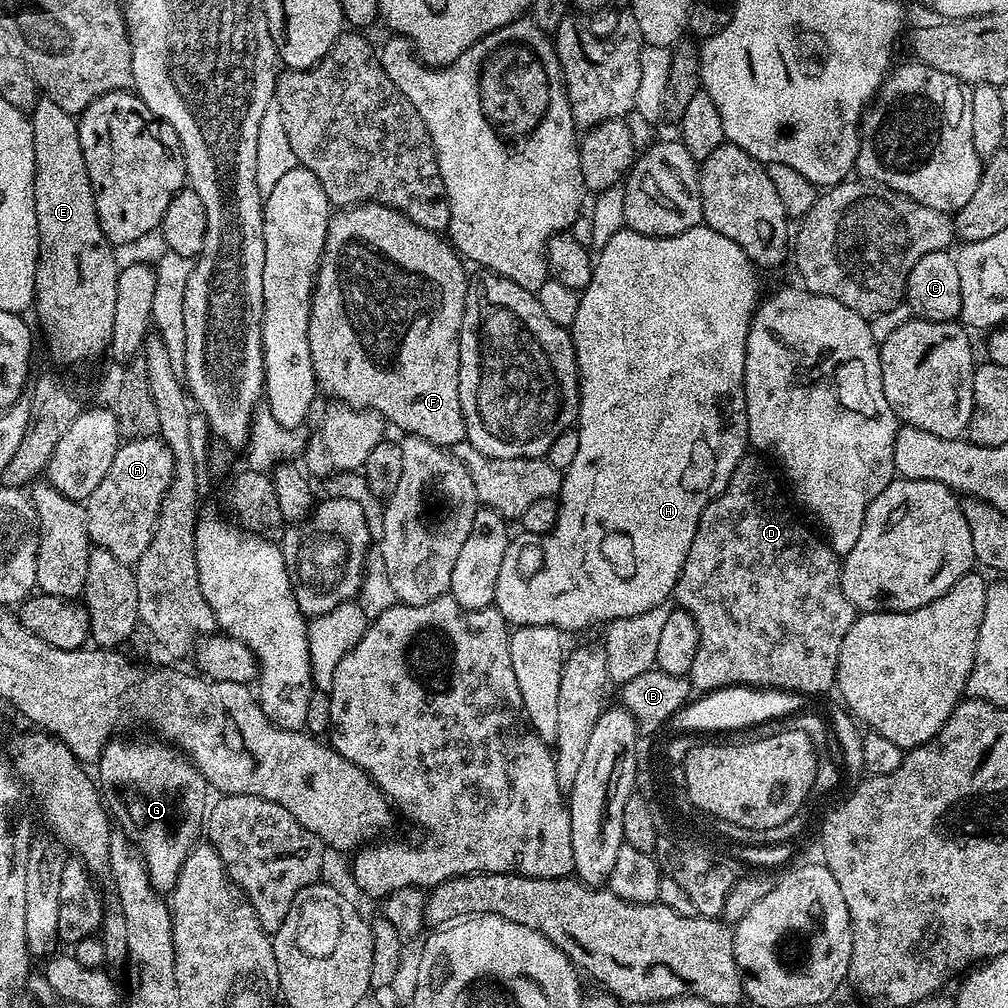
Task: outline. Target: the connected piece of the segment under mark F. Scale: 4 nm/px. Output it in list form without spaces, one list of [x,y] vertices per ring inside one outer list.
[[[358,204],[351,208],[337,211],[335,215],[328,221],[328,237],[326,238],[326,246],[324,247],[324,257],[320,259],[320,268],[316,271],[316,289],[312,292],[312,309],[310,310],[310,330],[308,331],[308,341],[310,342],[310,362],[314,362],[314,374],[316,375],[316,383],[319,391],[324,392],[333,401],[349,404],[352,408],[367,408],[370,412],[376,412],[383,416],[389,425],[392,424],[396,428],[401,428],[401,433],[409,436],[417,436],[426,442],[436,444],[445,450],[451,449],[457,444],[465,443],[466,431],[464,429],[464,415],[462,414],[462,402],[458,398],[458,370],[460,369],[460,327],[462,326],[462,318],[464,317],[464,303],[468,297],[468,289],[470,280],[464,273],[466,267],[465,261],[461,259],[455,248],[443,235],[426,230],[422,226],[418,226],[410,218],[406,218],[401,212],[397,212],[394,208],[387,208],[385,204]]]

